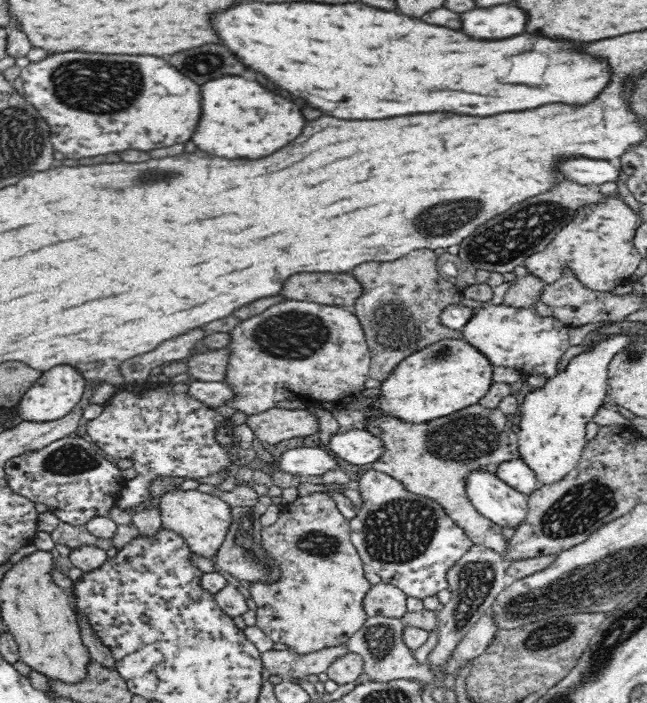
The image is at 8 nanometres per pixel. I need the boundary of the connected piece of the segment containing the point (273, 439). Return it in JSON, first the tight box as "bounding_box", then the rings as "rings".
{"bounding_box":[229,407,318,445],"rings":[[[276,407],[255,415],[236,412],[229,418],[229,422],[234,427],[247,426],[255,438],[270,445],[318,432],[318,423],[308,413],[308,409],[287,410]]]}

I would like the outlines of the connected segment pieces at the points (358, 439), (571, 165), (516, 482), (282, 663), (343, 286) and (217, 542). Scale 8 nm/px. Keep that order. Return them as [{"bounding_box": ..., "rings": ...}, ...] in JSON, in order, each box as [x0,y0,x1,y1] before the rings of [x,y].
[{"bounding_box":[325,429,384,466],"rings":[[[349,429],[343,433],[338,430],[325,445],[336,457],[360,466],[379,459],[384,450],[383,442],[378,436],[358,429]]]},{"bounding_box":[564,160,623,186],"rings":[[[566,160],[564,172],[570,180],[586,185],[598,186],[604,182],[620,182],[623,179],[622,167],[616,168],[606,160]]]},{"bounding_box":[495,457,538,496],"rings":[[[522,457],[500,462],[495,473],[511,487],[516,488],[528,496],[538,486],[538,477],[531,466],[528,466]]]},{"bounding_box":[261,645,347,680],"rings":[[[346,645],[323,648],[306,654],[290,649],[271,649],[261,654],[261,661],[270,674],[278,674],[283,680],[290,680],[327,672],[328,665],[347,652]]]},{"bounding_box":[282,274,360,309],"rings":[[[292,274],[282,286],[284,298],[350,306],[350,309],[360,292],[360,284],[350,274]]]},{"bounding_box":[157,487,229,558],"rings":[[[161,487],[157,509],[161,518],[161,528],[169,530],[184,539],[191,552],[209,558],[222,544],[229,525],[229,504],[216,494],[198,489]]]}]

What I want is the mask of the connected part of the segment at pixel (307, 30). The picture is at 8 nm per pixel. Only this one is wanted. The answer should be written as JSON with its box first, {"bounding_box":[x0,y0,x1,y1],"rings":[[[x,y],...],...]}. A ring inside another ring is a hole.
{"bounding_box":[210,2,608,120],"rings":[[[240,2],[230,6],[228,10],[220,10],[216,14],[212,14],[210,18],[212,22],[212,30],[216,30],[214,34],[218,36],[220,44],[232,52],[232,56],[244,64],[248,70],[264,76],[266,80],[270,80],[276,88],[288,92],[292,98],[304,100],[308,106],[322,110],[328,116],[336,116],[342,120],[382,120],[382,118],[390,118],[390,116],[404,116],[404,114],[422,114],[422,112],[440,112],[440,110],[450,110],[450,112],[460,112],[460,114],[478,114],[478,116],[488,116],[488,114],[498,114],[498,112],[514,112],[514,110],[528,110],[528,108],[538,108],[542,104],[548,102],[568,102],[568,104],[582,104],[592,100],[608,82],[608,68],[606,64],[600,64],[598,60],[590,58],[590,56],[580,56],[576,52],[572,52],[564,42],[554,42],[548,38],[538,38],[538,36],[530,36],[530,34],[520,34],[516,38],[508,38],[502,42],[476,42],[466,38],[462,32],[458,30],[450,30],[450,28],[440,28],[440,26],[432,26],[414,18],[408,18],[404,14],[394,14],[388,10],[378,10],[372,6],[366,6],[362,2],[346,2],[346,4],[320,4],[320,2],[282,2],[282,4],[260,4],[260,2]],[[516,54],[546,54],[550,66],[546,68],[546,76],[542,76],[542,84],[534,86],[534,84],[506,84],[506,68],[512,60],[512,56]]]}

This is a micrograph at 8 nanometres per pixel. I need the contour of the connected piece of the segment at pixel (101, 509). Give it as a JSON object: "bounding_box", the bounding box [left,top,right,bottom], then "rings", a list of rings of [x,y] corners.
{"bounding_box":[2,437,126,528],"rings":[[[64,437],[51,442],[48,446],[27,450],[2,463],[6,486],[14,494],[19,494],[34,503],[46,504],[47,511],[56,515],[60,521],[84,528],[94,518],[110,516],[110,510],[116,505],[126,481],[121,475],[120,467],[106,460],[99,451],[100,448],[97,444],[87,442],[81,437]]]}

